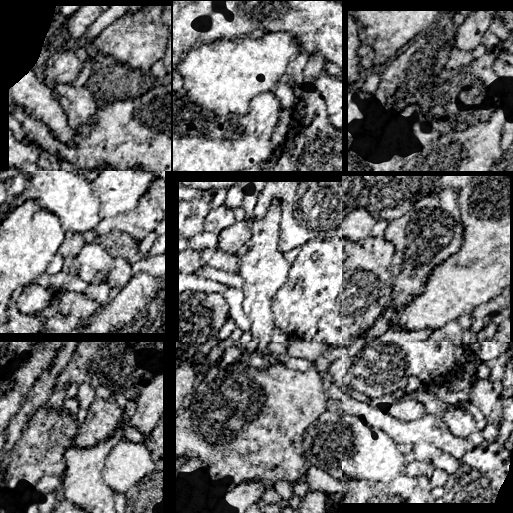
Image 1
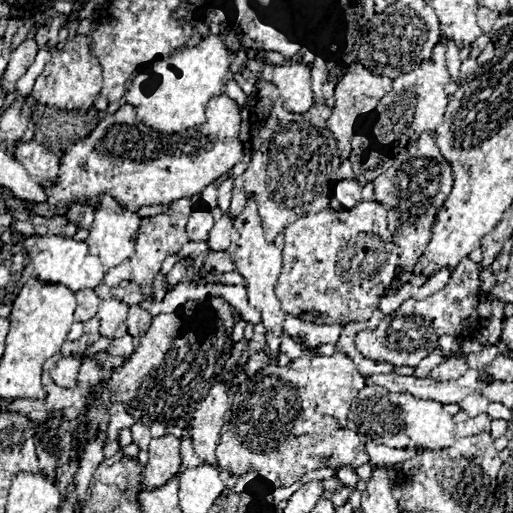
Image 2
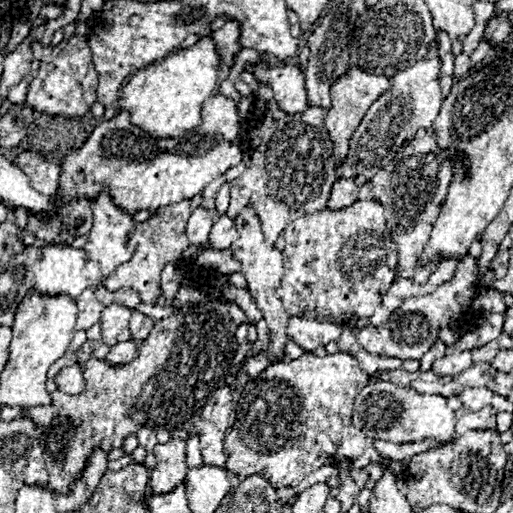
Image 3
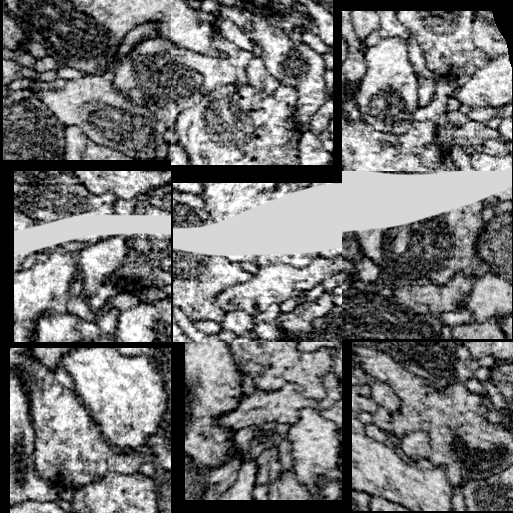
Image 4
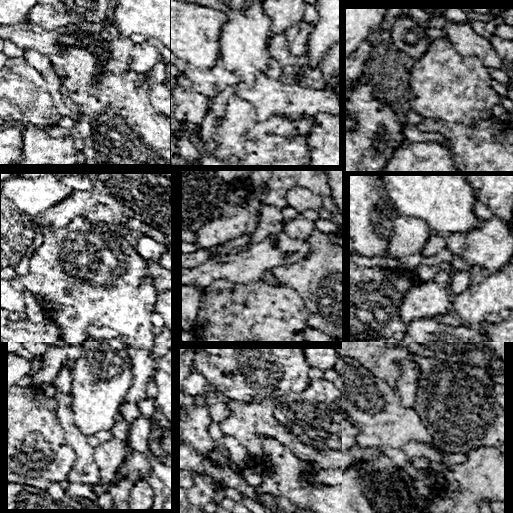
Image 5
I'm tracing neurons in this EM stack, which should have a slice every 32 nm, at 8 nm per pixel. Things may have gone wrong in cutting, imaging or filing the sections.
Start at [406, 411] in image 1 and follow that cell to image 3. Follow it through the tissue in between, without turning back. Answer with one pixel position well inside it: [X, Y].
[448, 365]

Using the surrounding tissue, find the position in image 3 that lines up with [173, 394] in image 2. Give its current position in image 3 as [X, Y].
[177, 397]

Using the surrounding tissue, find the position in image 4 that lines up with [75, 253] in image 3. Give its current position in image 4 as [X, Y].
[291, 429]

